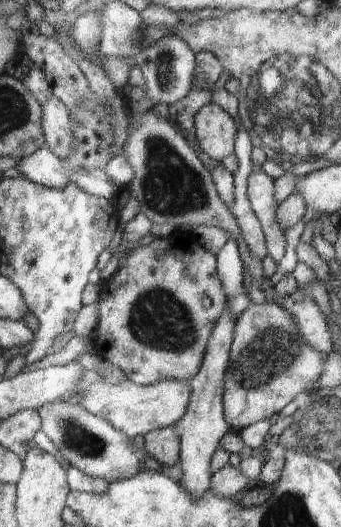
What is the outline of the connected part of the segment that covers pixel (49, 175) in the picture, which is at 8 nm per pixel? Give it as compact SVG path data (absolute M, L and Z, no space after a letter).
M46 144L19 159L16 167L25 179L53 189L63 189L69 182L62 160Z

